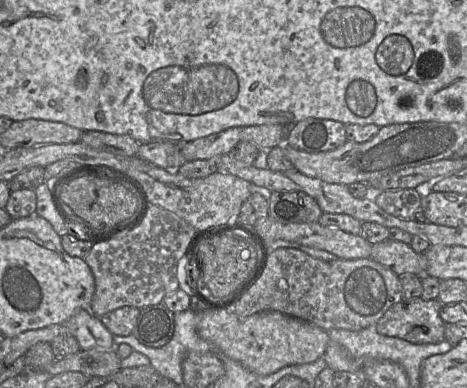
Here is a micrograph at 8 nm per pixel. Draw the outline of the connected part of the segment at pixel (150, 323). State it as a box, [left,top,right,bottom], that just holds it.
[132,303,174,348]

